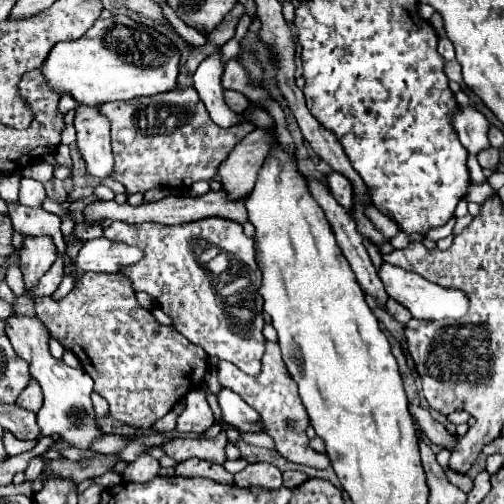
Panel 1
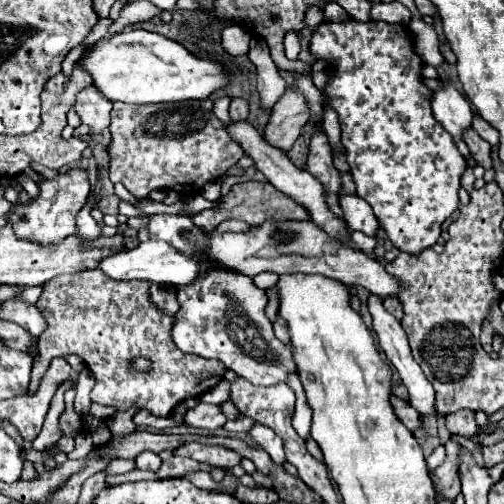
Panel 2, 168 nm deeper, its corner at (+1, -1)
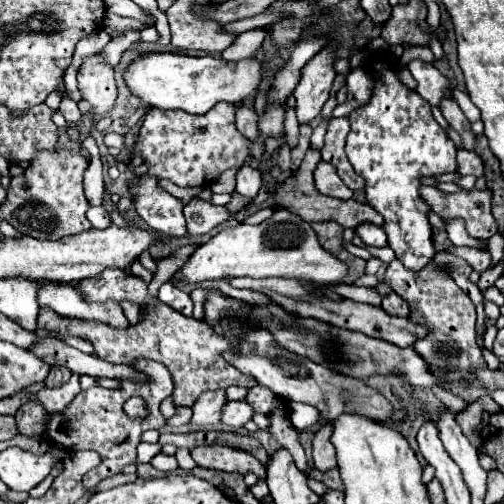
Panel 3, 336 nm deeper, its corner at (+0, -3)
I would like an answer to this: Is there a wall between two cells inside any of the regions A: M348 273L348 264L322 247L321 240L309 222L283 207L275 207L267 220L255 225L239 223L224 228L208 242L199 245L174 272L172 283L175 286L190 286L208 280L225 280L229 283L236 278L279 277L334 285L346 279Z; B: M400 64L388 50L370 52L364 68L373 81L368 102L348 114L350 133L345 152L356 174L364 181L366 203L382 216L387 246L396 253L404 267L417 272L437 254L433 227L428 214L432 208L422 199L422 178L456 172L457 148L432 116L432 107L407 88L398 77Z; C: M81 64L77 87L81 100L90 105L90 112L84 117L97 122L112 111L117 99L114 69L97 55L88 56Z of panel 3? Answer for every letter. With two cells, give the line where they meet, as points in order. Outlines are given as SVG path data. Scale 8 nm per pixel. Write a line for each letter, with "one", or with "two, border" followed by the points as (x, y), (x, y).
A: one
B: one
C: one

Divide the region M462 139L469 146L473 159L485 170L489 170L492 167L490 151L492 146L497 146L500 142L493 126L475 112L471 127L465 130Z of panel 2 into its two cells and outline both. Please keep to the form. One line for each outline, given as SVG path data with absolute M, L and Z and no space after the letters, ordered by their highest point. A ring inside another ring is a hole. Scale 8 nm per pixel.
M476 112L474 113L474 118L471 123L471 127L477 131L477 134L489 142L490 146L497 146L500 142L497 131L493 129L493 126L489 124L486 120L483 120L481 116L478 116Z
M473 127L465 130L462 139L465 144L469 146L473 159L476 160L480 166L483 166L485 170L489 170L492 167L490 158L492 146L489 145L489 142L483 140Z

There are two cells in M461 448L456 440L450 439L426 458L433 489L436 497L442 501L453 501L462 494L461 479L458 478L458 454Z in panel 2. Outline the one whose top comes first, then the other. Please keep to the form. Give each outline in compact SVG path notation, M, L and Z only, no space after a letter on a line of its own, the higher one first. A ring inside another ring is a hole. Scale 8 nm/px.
M454 439L444 444L445 460L438 468L430 471L436 497L442 501L453 501L462 494L461 479L458 478L458 454L462 446Z
M444 445L435 448L431 456L429 456L429 458L426 458L427 469L433 471L435 470L435 468L438 468L438 466L440 466L442 462L444 462L445 455L446 455L446 451Z

